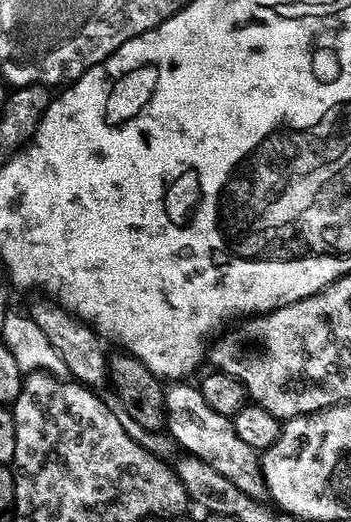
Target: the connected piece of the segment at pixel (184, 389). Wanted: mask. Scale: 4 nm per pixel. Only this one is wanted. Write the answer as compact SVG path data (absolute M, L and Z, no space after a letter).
M176 382L169 387L166 393L166 430L176 439L181 449L189 455L204 460L216 472L231 480L249 498L258 501L265 501L269 497L269 489L262 474L261 459L258 452L251 448L245 440L240 439L235 428L233 419L227 415L212 409L211 405L204 400L204 396L199 387L190 386L188 382Z

